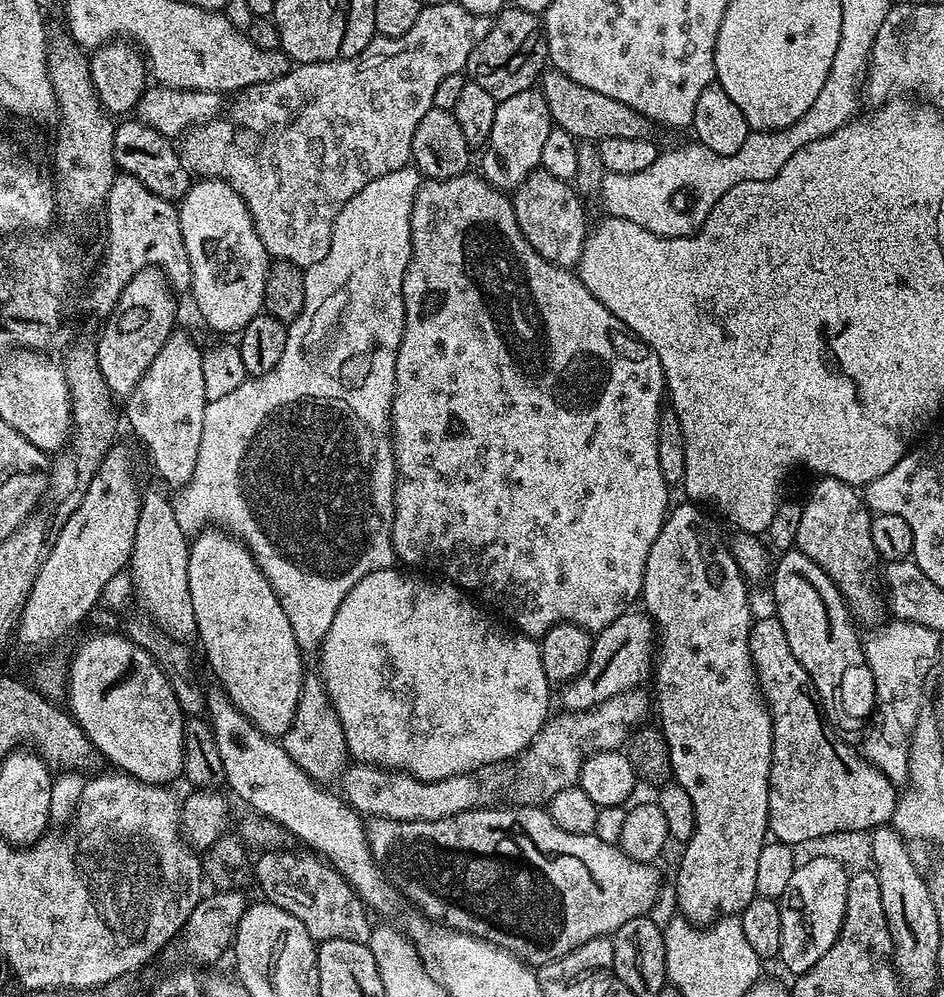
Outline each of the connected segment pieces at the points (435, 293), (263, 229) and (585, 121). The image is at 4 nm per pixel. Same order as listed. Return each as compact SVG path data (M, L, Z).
M472 175L455 176L449 180L425 179L416 192L416 201L412 204L412 261L408 264L408 273L404 279L404 337L396 359L396 388L392 392L390 405L390 416L392 412L390 440L392 436L393 442L396 443L396 468L400 471L400 481L397 482L396 488L394 487L394 515L390 525L392 550L395 559L401 565L413 564L416 567L413 569L416 570L429 568L432 572L441 572L444 575L441 577L445 581L455 584L457 588L462 588L469 594L475 594L485 605L493 604L494 607L501 608L517 624L515 627L523 635L542 638L552 629L553 624L561 622L578 624L581 628L586 628L595 634L601 632L610 622L621 619L627 613L624 611L627 610L628 604L638 600L644 586L646 558L664 526L664 517L670 511L670 503L668 504L670 485L664 481L658 464L658 430L662 411L660 403L664 398L666 400L664 367L660 365L660 359L654 349L649 348L647 342L640 339L623 320L619 320L613 312L608 311L607 306L580 281L579 275L573 274L569 269L551 264L550 261L542 258L542 254L538 254L538 250L525 238L518 226L518 218L512 208L511 199L507 195L504 197L497 185L479 175L476 175L477 177Z
M459 2L432 4L429 8L427 5L421 9L418 22L414 22L414 26L410 26L410 30L406 30L406 34L401 36L377 35L368 43L366 50L362 50L357 56L351 56L348 60L318 60L314 64L301 63L293 72L291 69L285 71L284 75L279 78L273 78L262 84L253 84L251 88L241 91L235 97L237 100L229 108L227 105L223 114L191 129L183 137L184 144L188 147L193 162L206 171L203 173L224 180L244 199L244 205L248 207L252 214L252 221L256 223L256 232L262 238L269 253L281 260L290 260L299 268L307 270L310 266L322 262L322 258L326 258L326 254L330 254L330 242L336 220L350 200L370 182L374 182L374 178L382 178L382 174L403 168L409 163L414 142L414 130L418 130L418 122L422 122L422 114L426 114L426 110L430 110L435 105L438 86L444 81L445 76L455 72L463 73L467 69L472 48L475 47L479 37L486 35L489 27L489 17L476 17L474 14L470 14L470 10L463 8Z
M545 71L542 76L542 91L555 127L566 130L570 135L576 137L577 141L648 138L653 135L653 121L647 120L638 110L626 106L626 102L618 102L618 98L598 94L598 90L590 90L586 86L574 82L574 78L570 78L567 71Z

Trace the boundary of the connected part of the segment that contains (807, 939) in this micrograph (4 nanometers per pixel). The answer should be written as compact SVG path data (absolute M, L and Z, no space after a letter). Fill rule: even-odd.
M814 858L797 866L794 878L790 878L790 886L786 886L778 901L782 914L779 963L784 963L795 974L803 974L810 971L814 962L818 962L818 958L822 958L822 954L840 939L849 879L849 869L834 858Z

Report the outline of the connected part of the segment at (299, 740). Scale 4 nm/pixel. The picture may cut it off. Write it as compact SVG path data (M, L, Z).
M316 674L305 675L304 686L300 694L300 702L296 707L296 717L292 720L290 737L292 742L288 744L292 758L304 770L316 777L319 781L339 781L346 771L344 759L349 759L348 743L344 737L344 731L340 720L336 717L336 709L332 706L332 700L325 691L323 679Z

